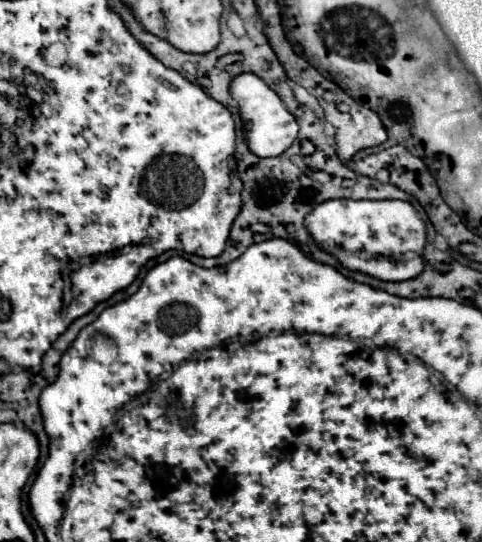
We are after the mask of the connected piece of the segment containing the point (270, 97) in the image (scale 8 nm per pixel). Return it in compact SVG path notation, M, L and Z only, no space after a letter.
M241 73L231 81L231 97L239 103L239 111L245 123L245 135L247 145L257 157L279 157L283 155L299 133L299 123L295 117L287 111L281 97L257 75L253 73Z

